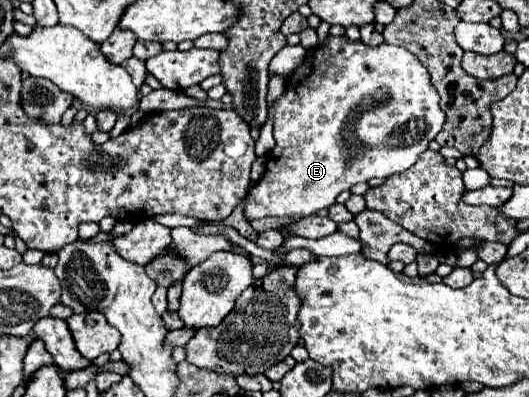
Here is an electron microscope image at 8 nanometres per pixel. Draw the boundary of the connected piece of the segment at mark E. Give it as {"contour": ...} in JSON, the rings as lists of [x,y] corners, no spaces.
{"contour":[[[327,36],[319,46],[315,46],[313,50],[309,50],[303,58],[303,62],[285,78],[285,90],[281,94],[281,98],[277,98],[273,102],[273,138],[275,138],[275,148],[269,152],[267,156],[267,166],[265,166],[265,176],[253,186],[249,200],[245,205],[243,214],[246,220],[252,221],[262,219],[265,216],[277,216],[277,218],[291,218],[291,220],[301,220],[307,216],[317,214],[319,210],[329,208],[331,204],[335,204],[335,198],[349,190],[351,186],[359,184],[359,182],[367,182],[371,178],[387,178],[391,174],[399,174],[407,168],[411,168],[419,154],[425,152],[429,148],[429,142],[437,136],[437,132],[441,130],[445,122],[445,114],[439,108],[439,94],[437,90],[431,86],[429,80],[429,72],[427,68],[423,68],[423,64],[419,64],[419,60],[403,46],[393,46],[393,44],[379,44],[379,46],[367,46],[363,40],[351,42],[347,40],[347,36]]]}

